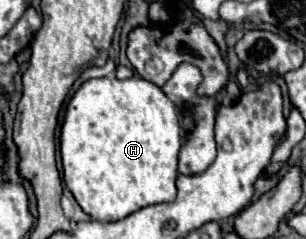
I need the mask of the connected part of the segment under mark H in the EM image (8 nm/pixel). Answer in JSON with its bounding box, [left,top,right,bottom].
[60,76,182,222]

